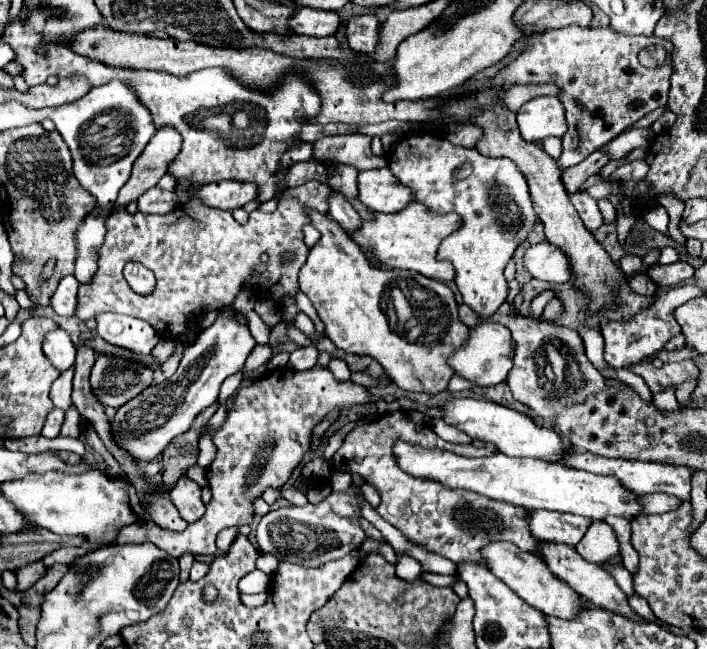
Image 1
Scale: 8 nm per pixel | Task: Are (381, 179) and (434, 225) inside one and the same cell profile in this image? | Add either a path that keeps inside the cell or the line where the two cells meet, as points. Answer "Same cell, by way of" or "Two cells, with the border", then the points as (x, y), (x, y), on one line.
Two cells, with the border (371, 211), (384, 212), (385, 215), (388, 215), (389, 213), (403, 211), (403, 209), (407, 207), (409, 203), (415, 201)

